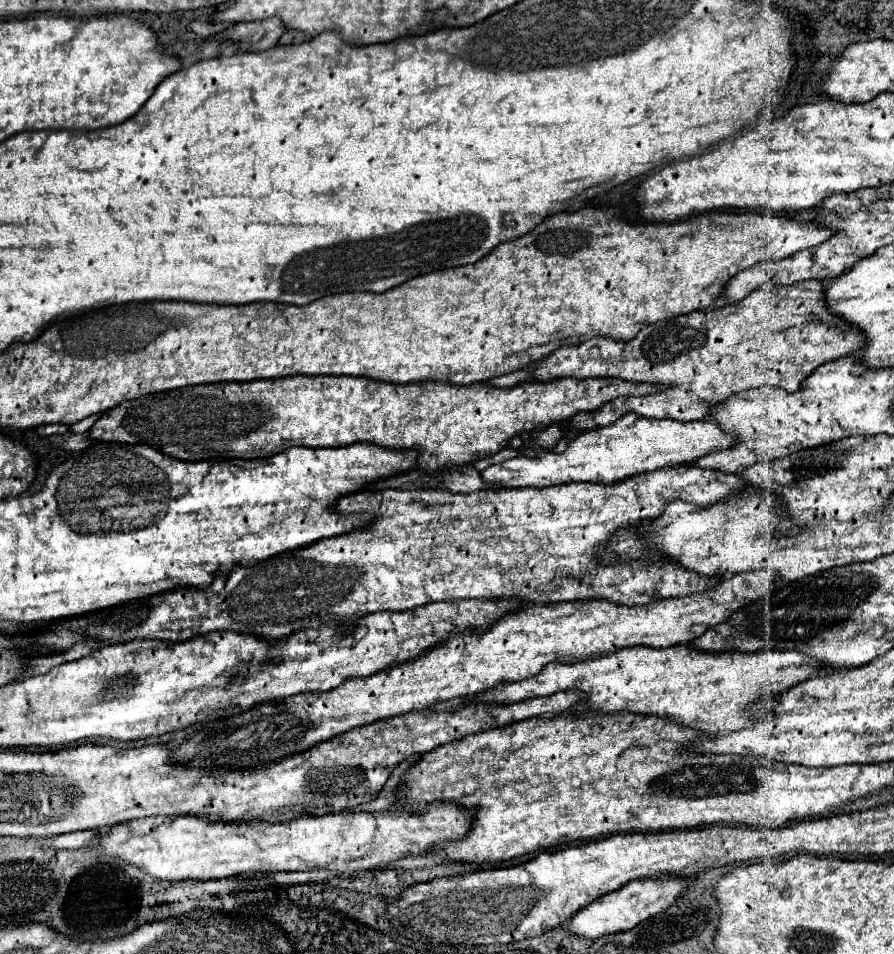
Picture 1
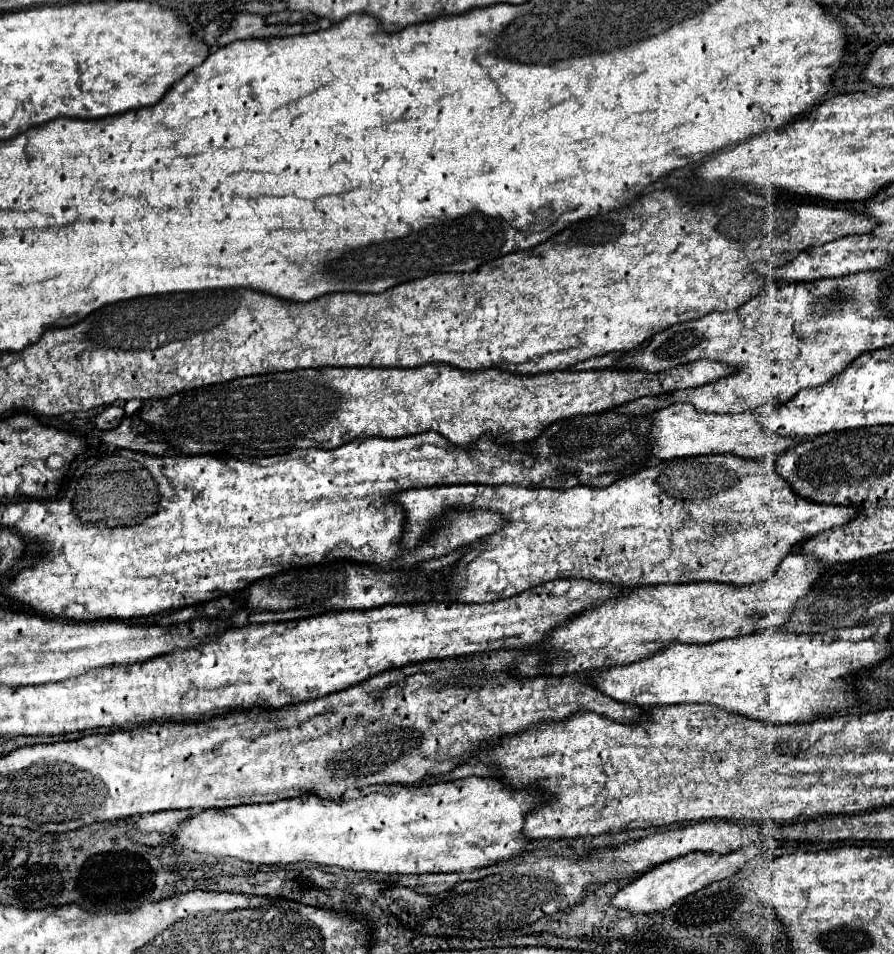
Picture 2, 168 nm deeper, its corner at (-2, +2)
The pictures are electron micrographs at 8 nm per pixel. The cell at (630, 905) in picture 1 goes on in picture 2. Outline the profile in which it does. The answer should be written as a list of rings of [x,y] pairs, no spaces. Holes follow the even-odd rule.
[[[747,845],[739,851],[727,853],[727,855],[719,855],[719,853],[687,853],[679,859],[671,859],[665,861],[657,867],[653,867],[651,871],[643,873],[639,879],[635,879],[631,885],[627,885],[623,891],[619,891],[613,899],[615,907],[627,909],[631,913],[653,913],[653,911],[665,911],[671,905],[675,905],[677,901],[681,901],[683,897],[707,887],[709,883],[721,881],[731,877],[733,873],[737,873],[749,859],[753,859],[755,855],[759,855],[763,849],[759,845]]]

